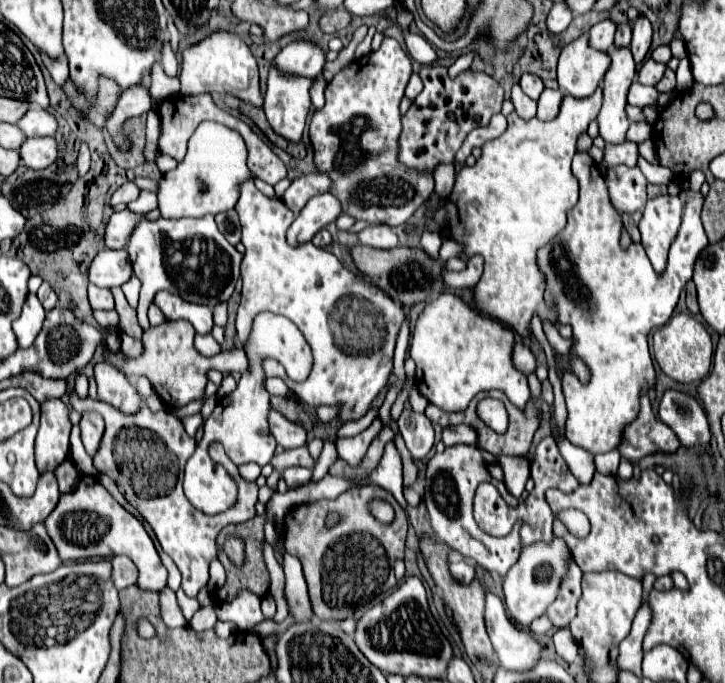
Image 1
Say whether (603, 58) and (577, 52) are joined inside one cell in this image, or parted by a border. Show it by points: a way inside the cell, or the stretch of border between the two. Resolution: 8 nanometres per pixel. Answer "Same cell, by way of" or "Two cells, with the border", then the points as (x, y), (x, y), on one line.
Same cell, by way of (590, 52)

